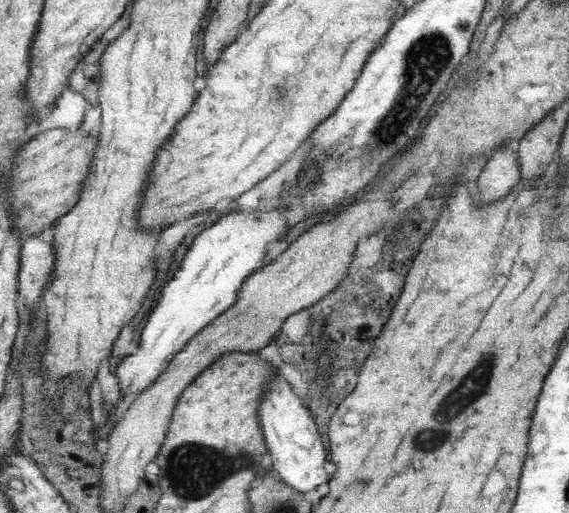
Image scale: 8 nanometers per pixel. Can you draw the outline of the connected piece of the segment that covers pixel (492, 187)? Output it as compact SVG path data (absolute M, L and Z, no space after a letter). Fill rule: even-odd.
M516 144L505 145L505 147L501 145L485 159L486 165L476 182L480 198L476 205L489 204L513 192L515 185L522 179L520 165L515 161L516 150Z

